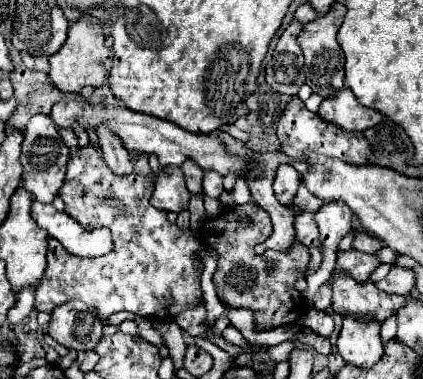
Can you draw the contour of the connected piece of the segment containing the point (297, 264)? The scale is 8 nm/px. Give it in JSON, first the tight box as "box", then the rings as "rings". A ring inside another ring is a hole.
{"box":[199,204,309,330],"rings":[[[255,204],[237,206],[231,212],[223,212],[215,220],[205,220],[199,230],[199,238],[213,250],[219,252],[219,266],[213,276],[217,286],[217,296],[231,308],[249,308],[257,316],[257,330],[273,330],[277,326],[285,326],[295,322],[301,314],[307,312],[305,300],[295,290],[295,282],[305,276],[309,264],[309,250],[303,244],[295,244],[289,252],[271,252],[271,264],[275,264],[273,272],[267,272],[269,260],[255,254],[255,246],[263,244],[271,236],[271,218],[267,212],[257,208]],[[239,216],[249,216],[253,220],[251,226],[241,226],[237,222]]]}

